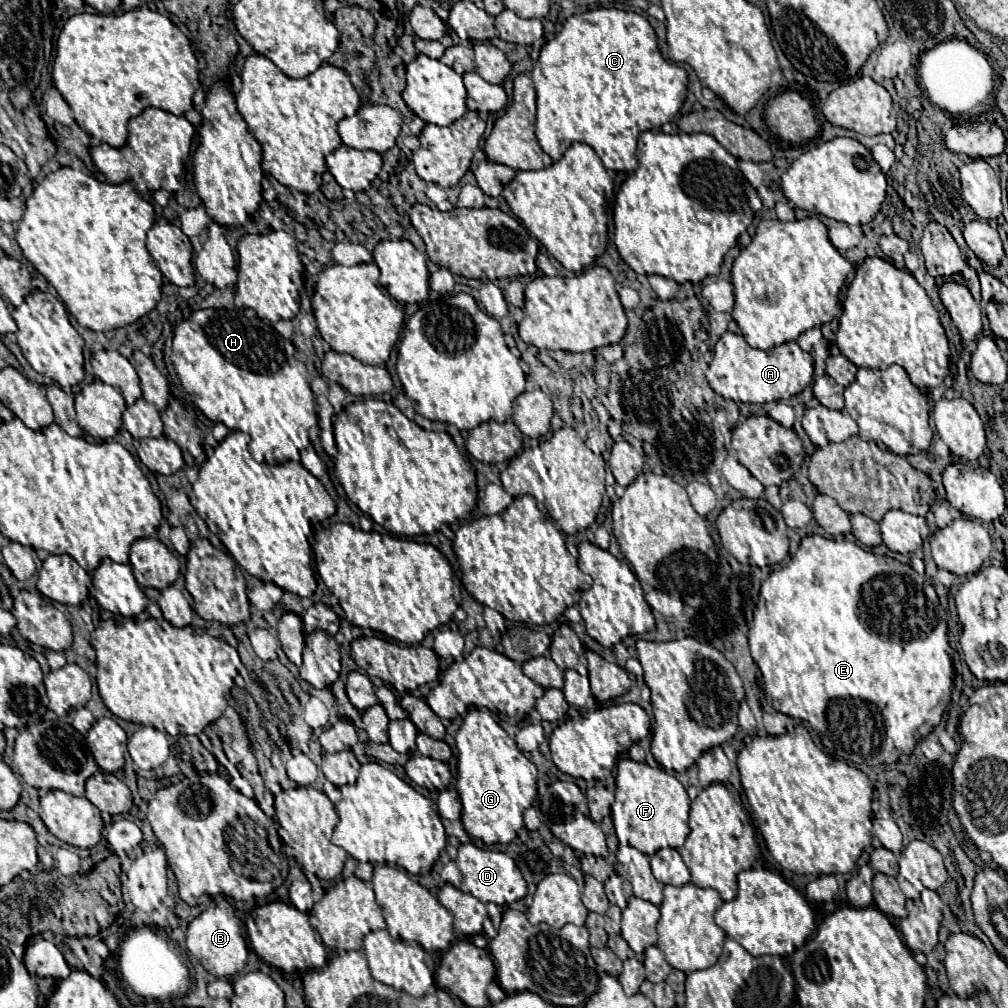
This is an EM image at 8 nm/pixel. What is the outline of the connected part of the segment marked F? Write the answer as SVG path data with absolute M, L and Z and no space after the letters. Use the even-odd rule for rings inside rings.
M622 758L616 774L616 802L612 804L612 820L620 844L628 844L646 856L660 848L680 848L688 838L690 798L686 788L670 774L648 764Z

